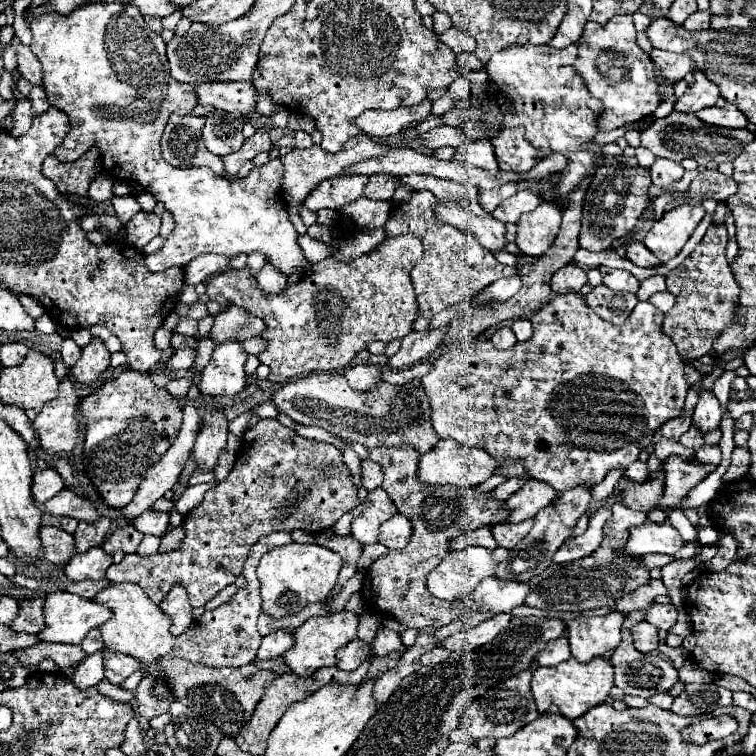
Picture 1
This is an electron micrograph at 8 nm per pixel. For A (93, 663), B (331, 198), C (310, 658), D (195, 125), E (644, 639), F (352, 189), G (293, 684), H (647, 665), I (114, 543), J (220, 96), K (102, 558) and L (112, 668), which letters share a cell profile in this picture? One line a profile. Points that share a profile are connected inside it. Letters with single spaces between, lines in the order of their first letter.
A
B F
C
D
E
G
H
I
J
K
L

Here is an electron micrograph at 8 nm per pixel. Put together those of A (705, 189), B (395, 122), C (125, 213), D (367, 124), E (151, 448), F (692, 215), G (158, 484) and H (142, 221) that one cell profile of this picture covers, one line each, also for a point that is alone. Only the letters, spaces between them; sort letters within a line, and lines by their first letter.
A
B D
C
E
F
G
H

